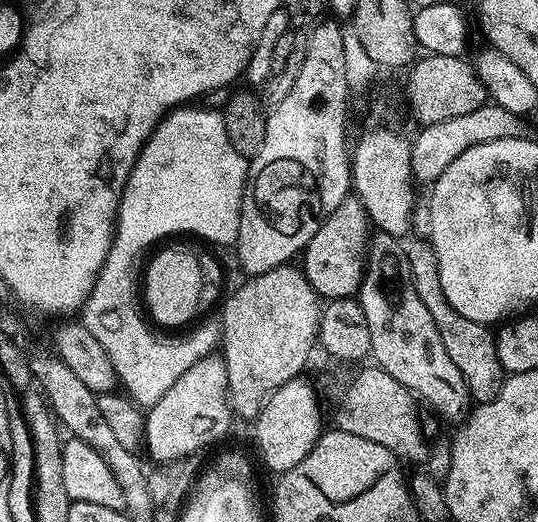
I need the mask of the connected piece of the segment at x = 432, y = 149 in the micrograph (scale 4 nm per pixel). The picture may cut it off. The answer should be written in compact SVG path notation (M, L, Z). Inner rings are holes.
M486 102L479 106L479 110L471 110L471 114L459 114L459 118L447 118L447 122L435 122L434 124L424 125L420 129L421 133L417 137L412 137L409 149L411 150L411 170L413 171L414 181L425 183L425 186L432 185L434 180L439 179L443 174L443 170L447 170L447 166L451 166L451 162L455 162L455 158L459 158L459 154L463 154L463 150L467 150L471 146L479 146L483 142L495 142L496 140L506 140L512 136L520 137L522 117L510 110L505 110L503 106Z

